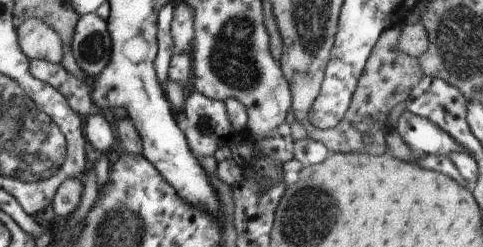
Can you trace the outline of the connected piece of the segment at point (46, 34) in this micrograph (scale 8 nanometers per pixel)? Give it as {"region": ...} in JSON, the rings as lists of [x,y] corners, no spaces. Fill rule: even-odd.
{"region":[[[25,17],[21,22],[16,22],[16,33],[26,58],[60,64],[64,44],[52,26],[44,24],[38,17]]]}

